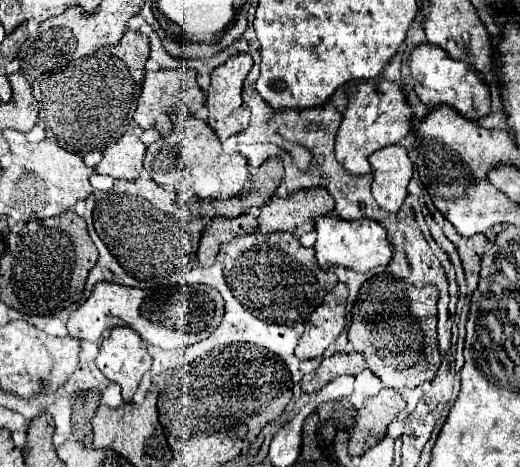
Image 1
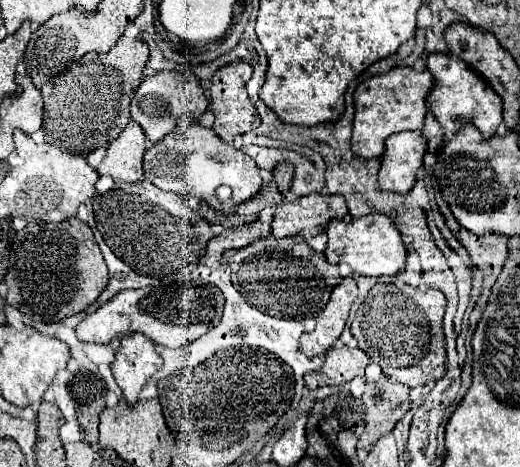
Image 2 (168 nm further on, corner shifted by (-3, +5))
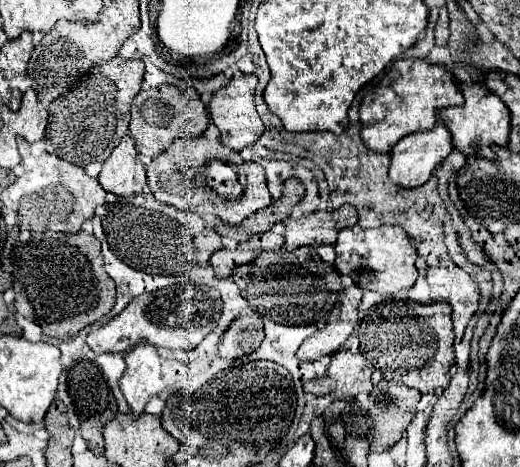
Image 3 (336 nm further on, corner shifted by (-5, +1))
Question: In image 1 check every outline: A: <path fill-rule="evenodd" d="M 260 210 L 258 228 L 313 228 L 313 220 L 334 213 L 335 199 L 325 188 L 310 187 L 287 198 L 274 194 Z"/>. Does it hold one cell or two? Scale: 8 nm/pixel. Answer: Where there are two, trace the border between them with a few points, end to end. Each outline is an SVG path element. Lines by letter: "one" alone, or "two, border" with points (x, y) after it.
A: one

